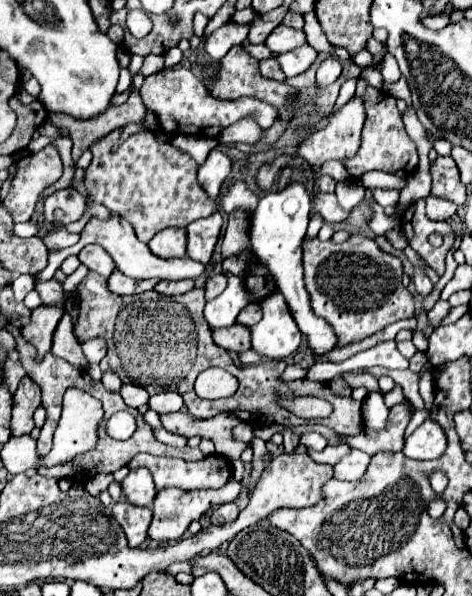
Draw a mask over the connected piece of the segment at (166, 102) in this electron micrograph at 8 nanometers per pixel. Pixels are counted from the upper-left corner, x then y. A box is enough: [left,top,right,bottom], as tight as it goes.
[139,65,277,137]

